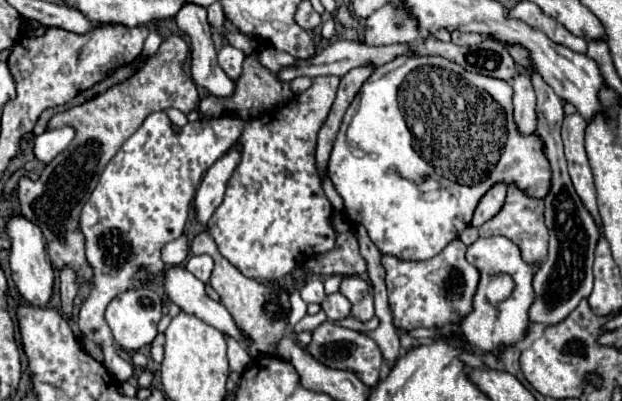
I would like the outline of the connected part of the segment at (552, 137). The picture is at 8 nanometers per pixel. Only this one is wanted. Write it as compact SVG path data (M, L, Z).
M501 43L513 61L527 69L535 87L537 95L537 133L541 135L545 143L545 153L551 163L553 179L551 179L551 191L545 199L545 225L551 233L549 239L549 255L541 263L541 267L535 273L533 289L535 289L535 303L529 311L529 317L533 323L545 323L555 325L563 321L581 299L589 297L593 291L593 253L599 243L599 227L591 213L585 209L583 201L573 189L571 177L567 173L567 161L563 155L563 141L561 141L561 123L563 123L563 105L561 99L555 95L555 91L541 79L541 75L535 71L535 65L531 61L529 51L523 45L517 43Z

